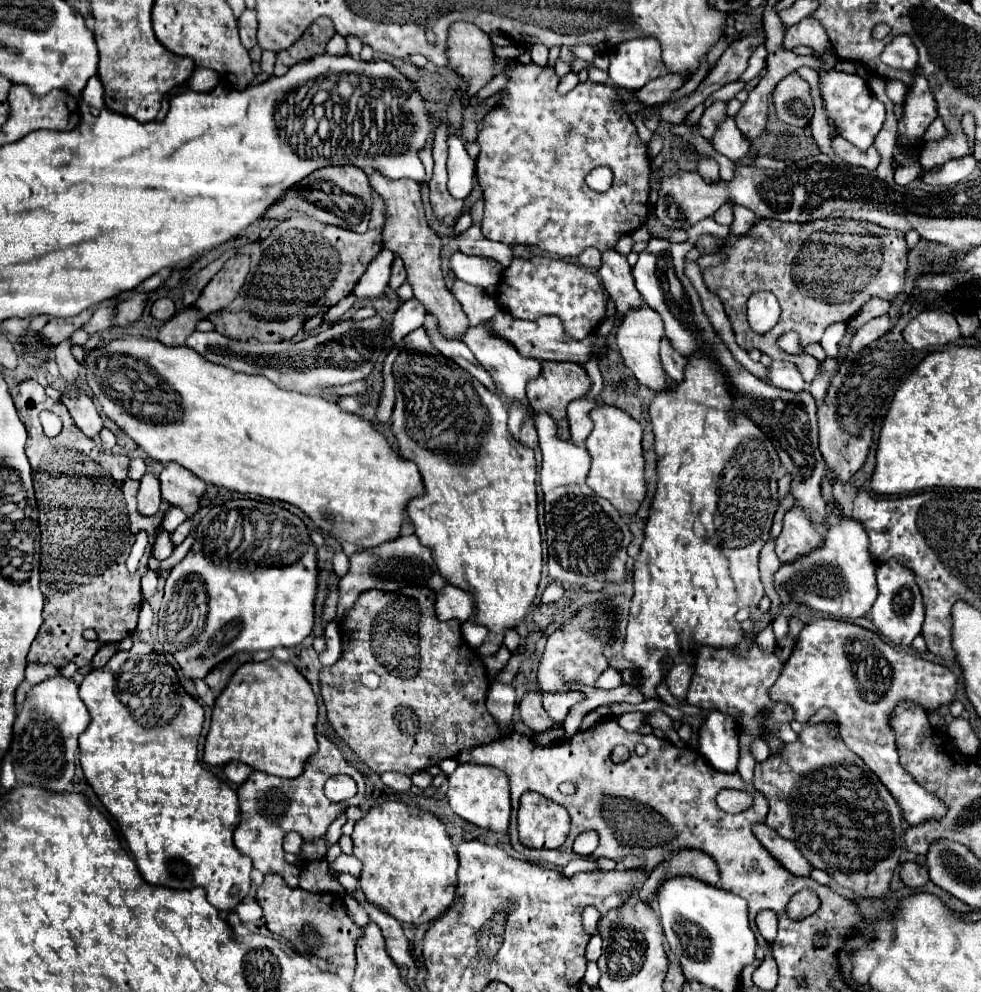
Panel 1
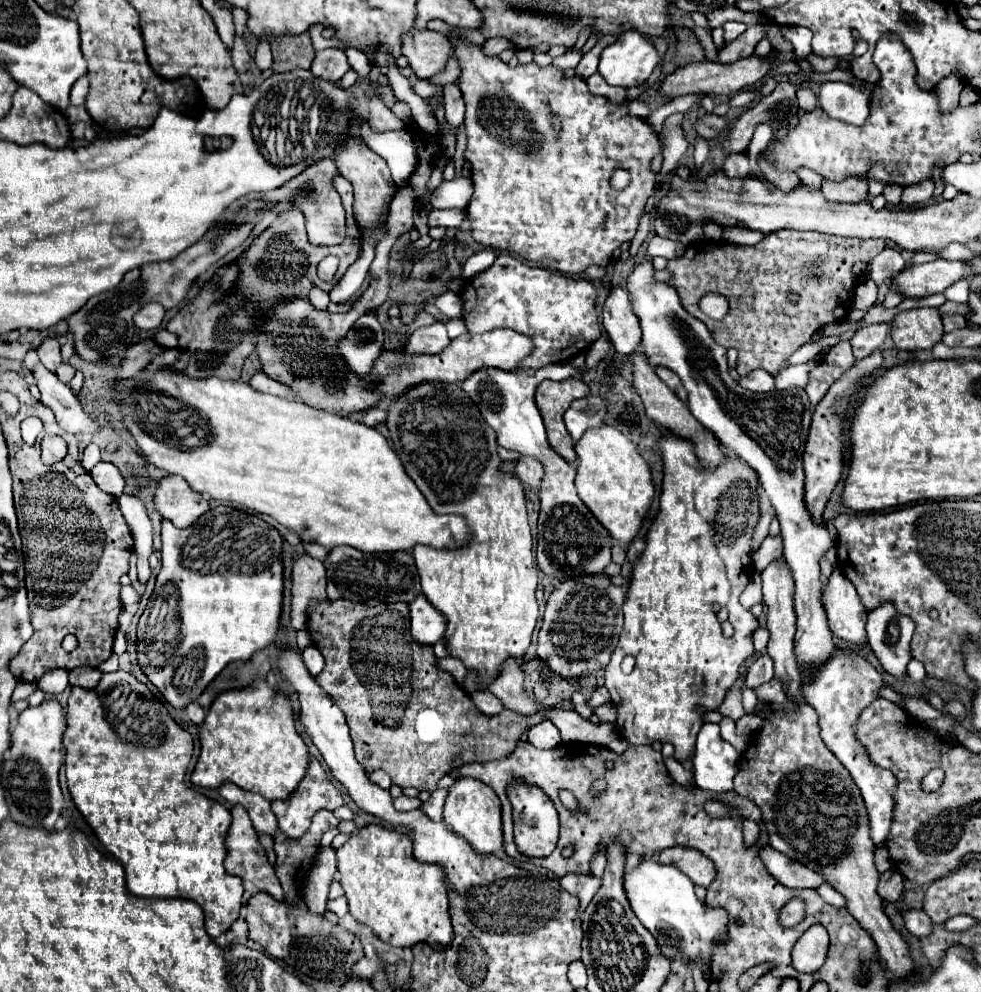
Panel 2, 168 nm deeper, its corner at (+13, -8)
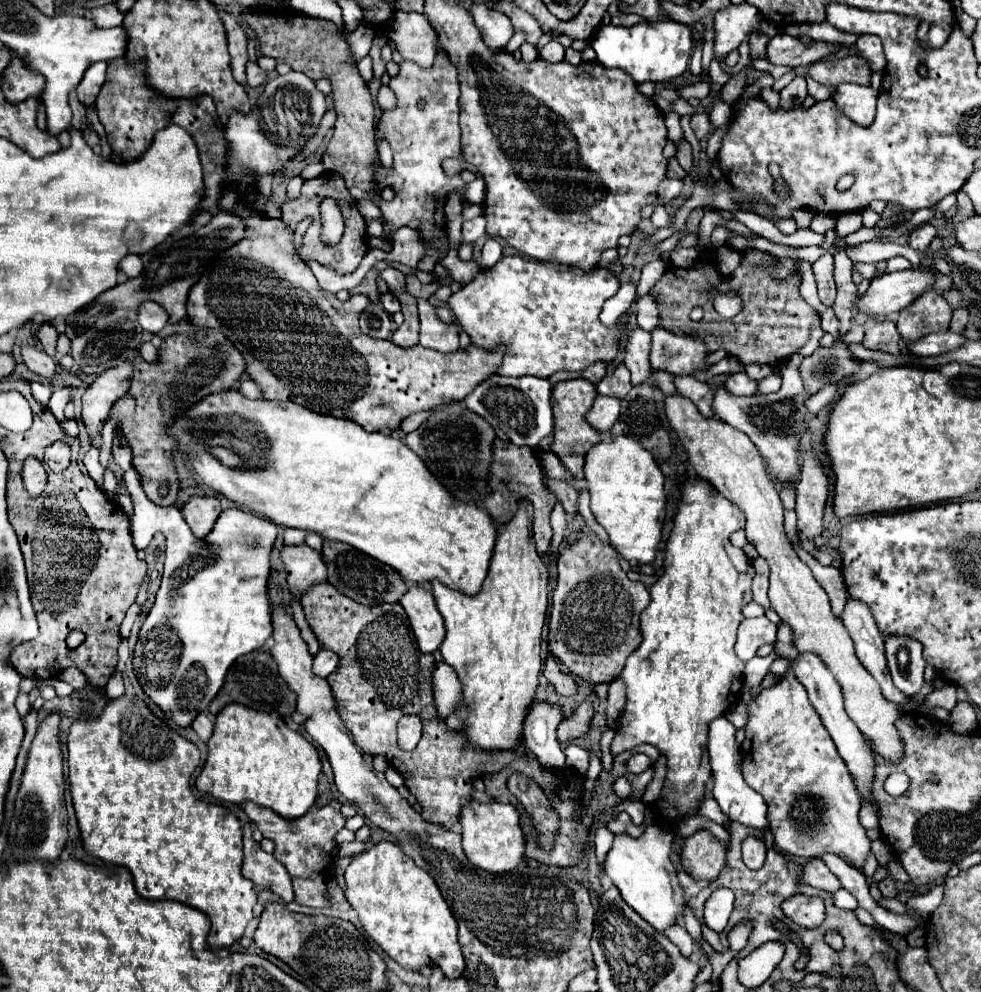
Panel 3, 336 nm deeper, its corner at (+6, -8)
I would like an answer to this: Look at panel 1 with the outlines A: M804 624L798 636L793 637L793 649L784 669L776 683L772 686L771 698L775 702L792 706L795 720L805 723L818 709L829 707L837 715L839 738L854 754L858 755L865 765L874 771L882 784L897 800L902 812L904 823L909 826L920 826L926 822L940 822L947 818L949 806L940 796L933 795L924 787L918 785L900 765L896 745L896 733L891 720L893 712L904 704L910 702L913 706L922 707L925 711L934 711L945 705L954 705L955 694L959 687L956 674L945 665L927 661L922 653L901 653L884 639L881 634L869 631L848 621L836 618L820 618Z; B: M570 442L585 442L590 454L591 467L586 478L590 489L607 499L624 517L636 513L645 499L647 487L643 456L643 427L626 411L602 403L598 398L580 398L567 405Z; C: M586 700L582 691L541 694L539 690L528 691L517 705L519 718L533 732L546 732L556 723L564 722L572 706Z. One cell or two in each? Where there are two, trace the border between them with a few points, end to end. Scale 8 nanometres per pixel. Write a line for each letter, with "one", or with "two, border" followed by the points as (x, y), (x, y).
A: one
B: two, border (601, 403), (596, 405), (588, 414), (592, 421), (592, 427), (585, 438), (585, 442)
C: two, border (542, 694), (543, 709), (555, 723)

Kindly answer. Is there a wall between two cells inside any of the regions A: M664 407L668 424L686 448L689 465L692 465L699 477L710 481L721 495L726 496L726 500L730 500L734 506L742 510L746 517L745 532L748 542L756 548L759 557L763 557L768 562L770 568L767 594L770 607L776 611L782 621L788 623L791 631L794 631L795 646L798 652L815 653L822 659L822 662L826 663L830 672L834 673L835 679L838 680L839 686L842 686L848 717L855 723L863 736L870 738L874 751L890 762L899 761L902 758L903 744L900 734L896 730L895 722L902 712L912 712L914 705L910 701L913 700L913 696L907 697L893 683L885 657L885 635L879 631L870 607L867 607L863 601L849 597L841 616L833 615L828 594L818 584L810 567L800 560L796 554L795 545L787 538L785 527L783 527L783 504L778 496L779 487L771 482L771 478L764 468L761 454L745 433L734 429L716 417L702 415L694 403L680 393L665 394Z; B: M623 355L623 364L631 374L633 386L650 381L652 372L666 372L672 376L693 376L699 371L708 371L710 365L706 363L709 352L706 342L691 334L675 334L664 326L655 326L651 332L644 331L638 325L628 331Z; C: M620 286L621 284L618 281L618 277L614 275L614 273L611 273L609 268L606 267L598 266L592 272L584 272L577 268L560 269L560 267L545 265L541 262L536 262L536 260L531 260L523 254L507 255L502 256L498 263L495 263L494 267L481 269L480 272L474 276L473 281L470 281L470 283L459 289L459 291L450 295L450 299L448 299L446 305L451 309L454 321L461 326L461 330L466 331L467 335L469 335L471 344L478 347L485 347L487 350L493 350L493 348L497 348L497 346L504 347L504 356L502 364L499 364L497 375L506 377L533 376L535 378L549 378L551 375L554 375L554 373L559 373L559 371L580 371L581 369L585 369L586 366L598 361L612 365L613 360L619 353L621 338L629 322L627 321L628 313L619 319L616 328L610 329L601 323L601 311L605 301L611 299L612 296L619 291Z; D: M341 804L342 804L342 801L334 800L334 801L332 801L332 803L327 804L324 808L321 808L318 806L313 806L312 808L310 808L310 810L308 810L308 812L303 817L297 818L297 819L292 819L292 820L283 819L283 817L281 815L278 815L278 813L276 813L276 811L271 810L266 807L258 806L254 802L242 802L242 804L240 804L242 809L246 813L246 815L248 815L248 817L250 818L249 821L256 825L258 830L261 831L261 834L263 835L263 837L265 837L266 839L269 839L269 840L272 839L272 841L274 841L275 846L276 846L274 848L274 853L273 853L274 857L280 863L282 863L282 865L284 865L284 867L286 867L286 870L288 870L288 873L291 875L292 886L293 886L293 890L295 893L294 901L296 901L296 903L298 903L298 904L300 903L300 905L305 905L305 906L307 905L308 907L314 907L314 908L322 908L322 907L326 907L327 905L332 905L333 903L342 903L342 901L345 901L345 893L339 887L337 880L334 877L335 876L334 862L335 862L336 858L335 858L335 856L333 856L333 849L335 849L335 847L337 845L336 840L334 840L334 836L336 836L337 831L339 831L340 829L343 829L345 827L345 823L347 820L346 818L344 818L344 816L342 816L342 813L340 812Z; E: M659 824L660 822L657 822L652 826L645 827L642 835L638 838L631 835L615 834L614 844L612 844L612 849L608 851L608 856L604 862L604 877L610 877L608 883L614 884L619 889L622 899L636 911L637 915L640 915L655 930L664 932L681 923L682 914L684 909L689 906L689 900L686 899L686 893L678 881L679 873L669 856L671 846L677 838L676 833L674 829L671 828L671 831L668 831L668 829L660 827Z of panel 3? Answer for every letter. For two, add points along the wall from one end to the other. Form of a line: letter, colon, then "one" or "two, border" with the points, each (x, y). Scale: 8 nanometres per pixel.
A: two, border (840, 617), (852, 641), (855, 656), (877, 682), (883, 696), (897, 704), (909, 703)
B: two, border (651, 332), (648, 363), (652, 371)
C: one
D: one
E: one

